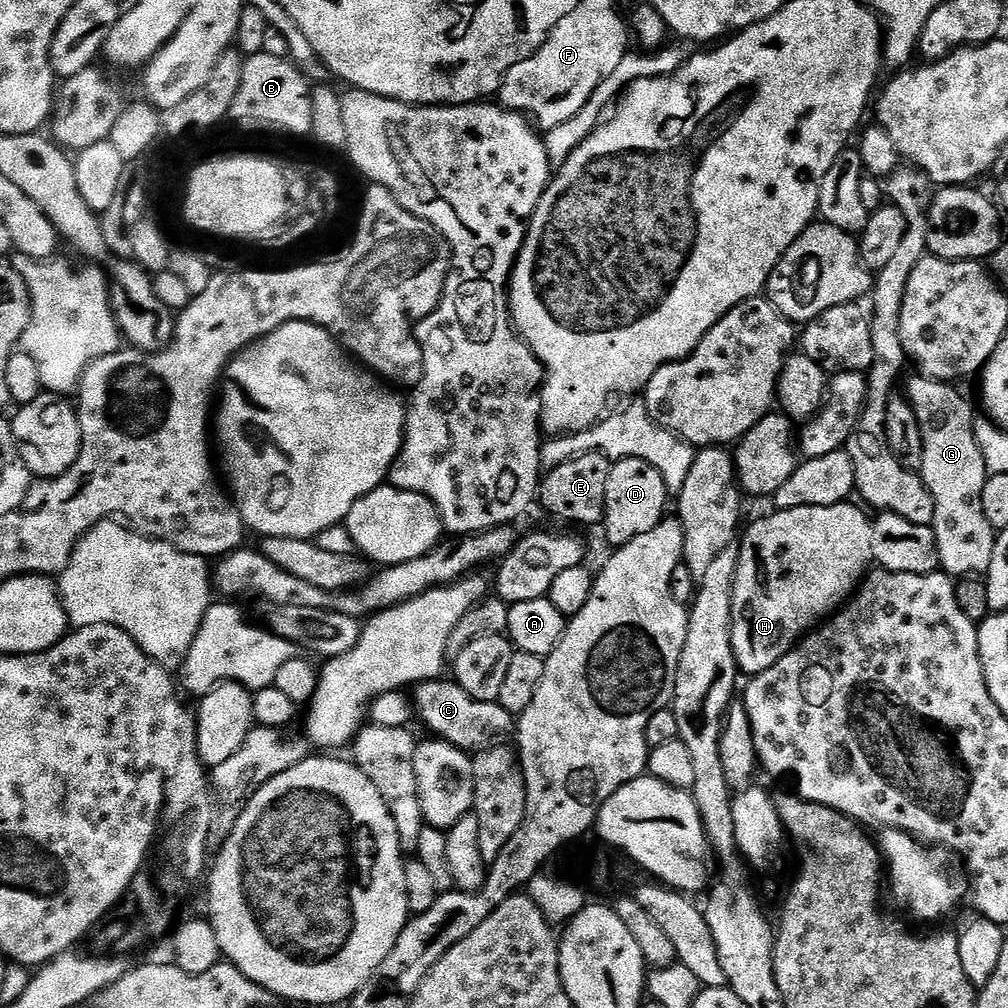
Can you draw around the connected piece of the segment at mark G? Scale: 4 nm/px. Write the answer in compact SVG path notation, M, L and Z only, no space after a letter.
M919 374L910 376L906 399L920 427L922 462L918 471L934 502L930 527L940 555L940 568L953 578L968 576L971 572L987 573L997 529L992 528L990 522L986 522L986 514L982 514L982 486L986 486L990 474L986 470L986 458L982 458L982 450L978 450L974 438L972 404L956 389L959 387L955 383L931 380Z

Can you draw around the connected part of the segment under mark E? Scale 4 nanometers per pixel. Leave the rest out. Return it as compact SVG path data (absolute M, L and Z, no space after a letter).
M587 452L572 460L564 460L556 467L547 469L540 481L538 504L552 516L569 520L572 524L599 525L606 506L606 478L610 478L612 464L601 452Z

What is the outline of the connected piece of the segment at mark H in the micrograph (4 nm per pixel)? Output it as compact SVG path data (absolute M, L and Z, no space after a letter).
M852 502L786 508L773 511L773 516L749 526L744 541L738 544L740 557L732 599L732 649L736 655L736 667L741 673L748 672L749 677L754 677L770 670L774 662L796 647L805 633L815 629L855 593L873 563L872 525L870 516L867 516L869 513L864 512L859 512Z

